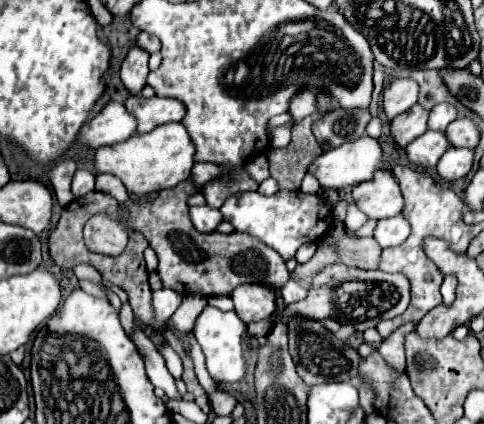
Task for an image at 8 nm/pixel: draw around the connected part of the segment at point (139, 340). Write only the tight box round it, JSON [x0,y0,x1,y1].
[132,320,178,400]

